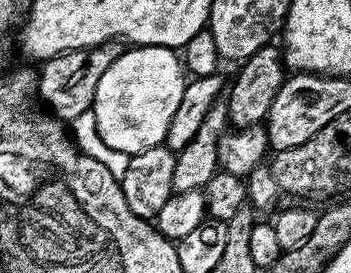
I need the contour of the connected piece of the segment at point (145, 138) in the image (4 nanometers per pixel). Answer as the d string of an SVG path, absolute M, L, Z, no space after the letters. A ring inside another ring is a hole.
M139 47L122 50L117 60L99 77L91 110L95 113L97 132L124 155L138 155L164 144L169 128L171 99L165 96L164 47Z

